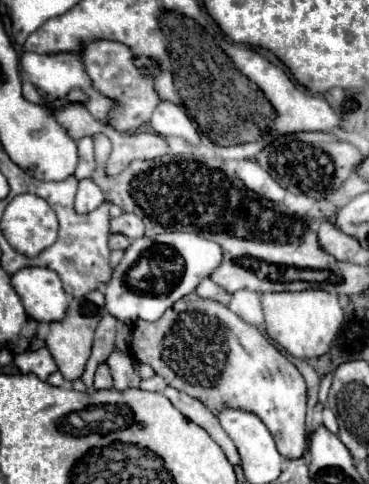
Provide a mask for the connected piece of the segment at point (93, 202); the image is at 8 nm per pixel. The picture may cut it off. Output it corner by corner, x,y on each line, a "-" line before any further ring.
82,179
78,183
78,193
76,193
76,211
78,213
90,213
102,205
104,195
100,187
92,179

